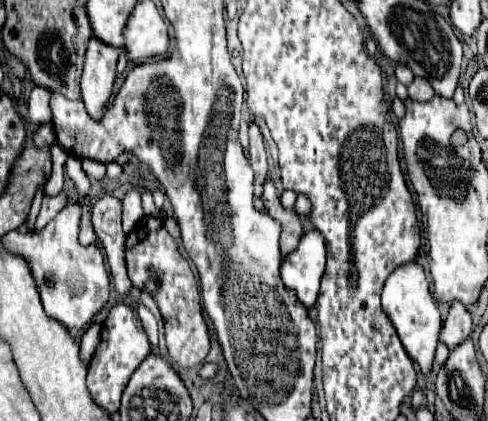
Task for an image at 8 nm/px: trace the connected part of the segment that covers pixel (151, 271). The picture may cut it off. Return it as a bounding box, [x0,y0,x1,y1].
[125,217,209,367]

